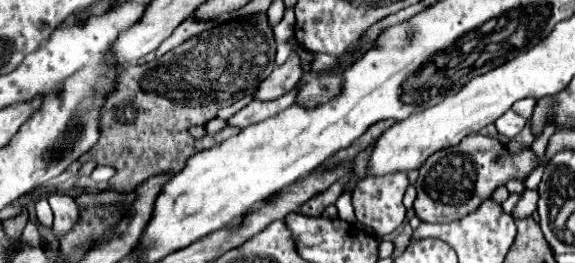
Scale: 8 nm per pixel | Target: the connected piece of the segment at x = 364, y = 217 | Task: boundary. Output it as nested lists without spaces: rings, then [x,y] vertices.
[[[390,173],[390,175],[384,175],[384,177],[362,179],[356,185],[356,189],[352,191],[352,207],[354,207],[356,219],[360,223],[364,223],[366,227],[374,229],[374,233],[378,237],[390,235],[392,231],[396,231],[402,225],[402,221],[406,217],[402,197],[404,197],[404,191],[408,189],[408,185],[410,185],[410,181],[408,181],[406,173]]]

